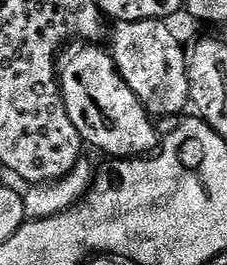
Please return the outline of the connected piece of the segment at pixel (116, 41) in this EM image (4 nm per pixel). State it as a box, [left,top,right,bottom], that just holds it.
[107,18,190,119]

